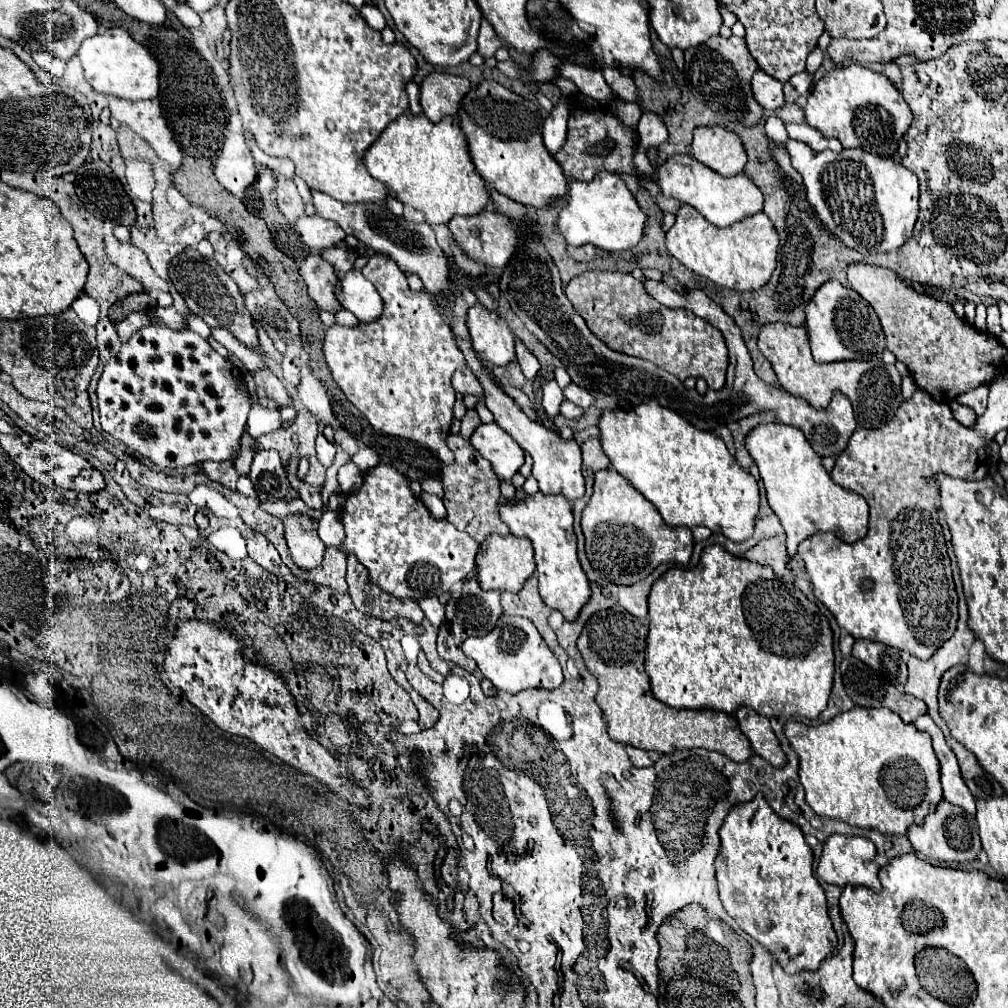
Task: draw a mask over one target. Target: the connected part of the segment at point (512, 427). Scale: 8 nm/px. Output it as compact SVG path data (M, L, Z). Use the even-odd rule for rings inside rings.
M457 297L457 307L453 307L453 315L449 315L449 319L445 319L445 321L453 329L457 345L463 351L467 365L471 365L471 371L475 373L475 377L483 385L485 405L495 415L495 423L501 425L517 441L517 445L533 457L533 477L539 483L539 491L559 493L569 501L583 497L585 481L583 481L583 475L581 475L581 449L579 449L577 441L575 439L561 439L555 431L549 431L547 427L531 421L521 411L521 407L497 387L497 383L487 375L483 363L477 359L477 353L471 349L471 339L469 339L469 331L467 331L467 325L465 325L465 317L467 317L467 303L461 297Z

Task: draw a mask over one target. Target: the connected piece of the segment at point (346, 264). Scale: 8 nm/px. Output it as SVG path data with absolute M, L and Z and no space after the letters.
M333 247L333 249L325 249L321 253L321 257L333 265L337 277L343 277L345 271L349 271L353 267L353 261L355 261L357 255L351 249L337 249L337 247Z

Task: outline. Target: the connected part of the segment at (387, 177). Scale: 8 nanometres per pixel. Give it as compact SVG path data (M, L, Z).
M423 113L399 115L365 151L365 167L397 201L421 211L429 225L447 223L455 215L475 215L489 203L485 181L477 175L465 151L457 117L431 123Z

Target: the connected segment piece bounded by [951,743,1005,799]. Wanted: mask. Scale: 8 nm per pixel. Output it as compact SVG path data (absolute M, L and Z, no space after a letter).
M953 743L951 749L957 755L963 781L975 799L989 799L989 797L999 797L1005 793L1003 787L989 773L985 773L985 769L979 765L979 761L975 759L971 751L967 751L961 743Z

